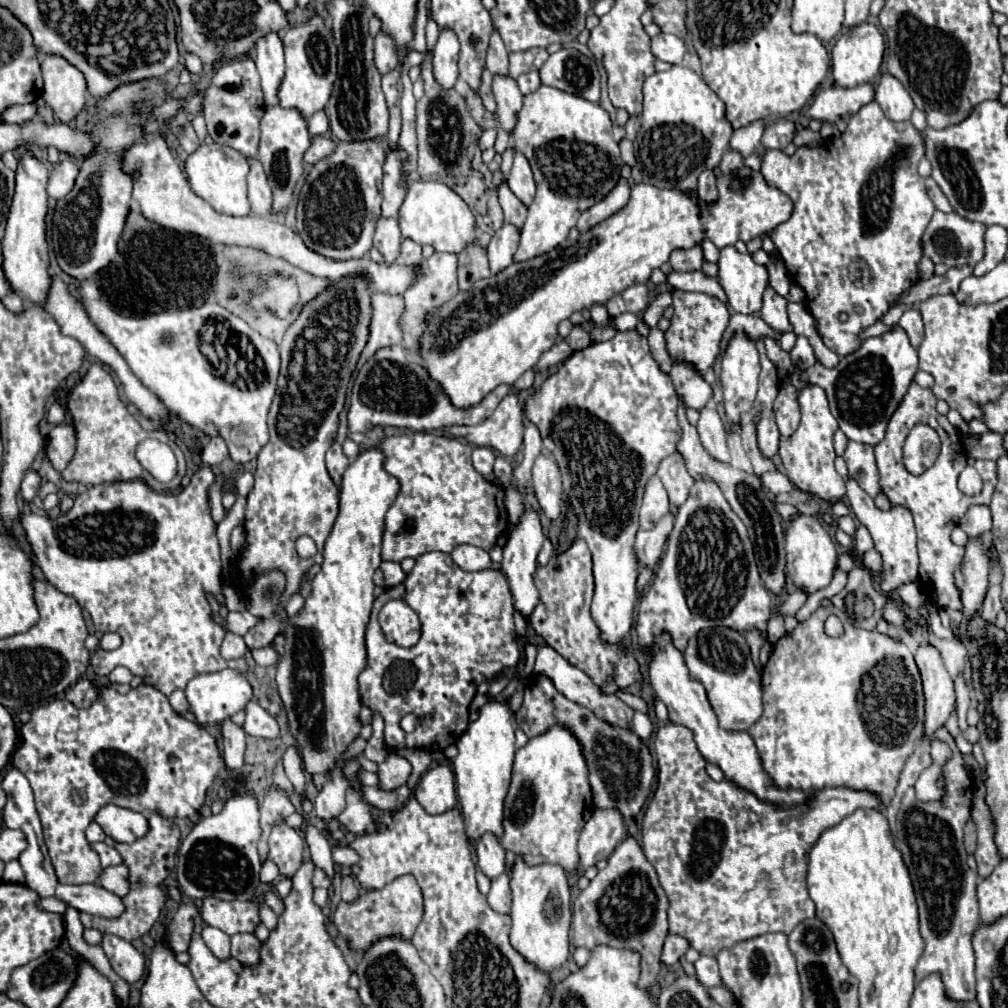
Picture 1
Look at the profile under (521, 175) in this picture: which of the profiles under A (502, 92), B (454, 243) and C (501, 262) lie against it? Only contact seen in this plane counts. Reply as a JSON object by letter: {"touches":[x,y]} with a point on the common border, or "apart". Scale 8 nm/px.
{"A":"apart","B":"apart","C":"apart"}

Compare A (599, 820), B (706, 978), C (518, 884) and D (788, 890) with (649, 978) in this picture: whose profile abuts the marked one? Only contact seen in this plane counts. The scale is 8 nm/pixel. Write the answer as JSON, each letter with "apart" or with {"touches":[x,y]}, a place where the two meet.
{"A":{"touches":[615,846]},"B":"apart","C":{"touches":[570,921]},"D":{"touches":[659,883]}}

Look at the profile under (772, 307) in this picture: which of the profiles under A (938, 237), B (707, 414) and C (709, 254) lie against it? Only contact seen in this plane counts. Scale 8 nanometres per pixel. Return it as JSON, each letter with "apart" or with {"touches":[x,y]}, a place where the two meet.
{"A":"apart","B":"apart","C":"apart"}

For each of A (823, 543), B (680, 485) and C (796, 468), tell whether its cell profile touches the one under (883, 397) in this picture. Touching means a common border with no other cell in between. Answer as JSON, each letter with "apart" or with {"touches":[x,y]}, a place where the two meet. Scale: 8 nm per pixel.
{"A":"apart","B":"apart","C":{"touches":[827,401]}}

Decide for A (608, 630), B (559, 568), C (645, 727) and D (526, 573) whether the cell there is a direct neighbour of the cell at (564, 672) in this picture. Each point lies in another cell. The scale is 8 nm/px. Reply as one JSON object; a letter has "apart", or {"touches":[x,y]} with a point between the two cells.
{"A":"apart","B":{"touches":[578,668]},"C":{"touches":[631,720]},"D":"apart"}

